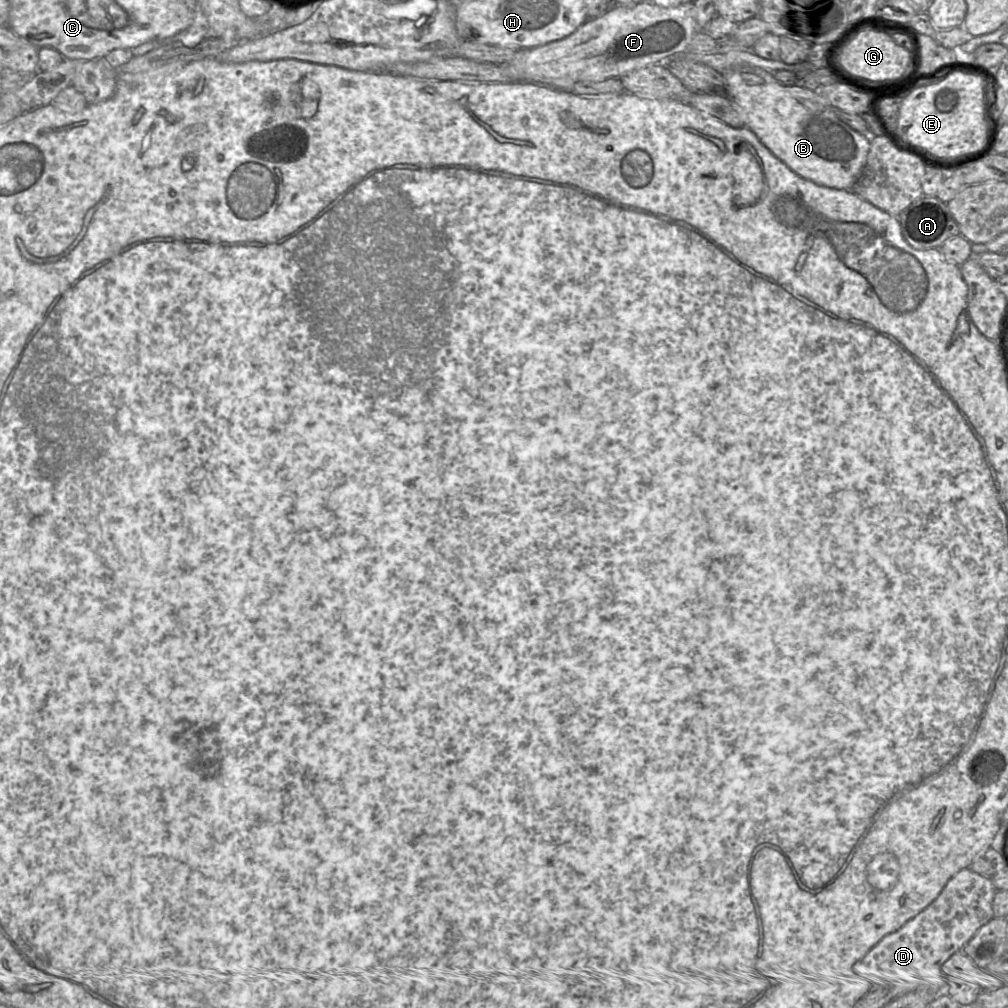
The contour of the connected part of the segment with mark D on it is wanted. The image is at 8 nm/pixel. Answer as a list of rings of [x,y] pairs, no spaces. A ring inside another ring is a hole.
[[[969,868],[958,871],[932,903],[898,930],[884,936],[854,964],[853,971],[873,986],[886,986],[893,994],[893,998],[916,989],[945,992],[947,979],[942,974],[942,964],[953,954],[961,951],[979,928],[994,917],[992,903],[996,891],[990,878],[983,877]]]

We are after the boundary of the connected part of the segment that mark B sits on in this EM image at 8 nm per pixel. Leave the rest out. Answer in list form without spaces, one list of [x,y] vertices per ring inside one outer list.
[[[745,65],[738,66],[732,68],[730,70],[724,71],[724,80],[725,87],[724,93],[728,96],[731,102],[734,105],[735,110],[738,115],[741,117],[744,127],[750,129],[760,140],[760,142],[779,160],[785,163],[793,172],[802,178],[812,181],[818,185],[834,188],[837,190],[851,190],[855,183],[860,178],[863,173],[864,166],[866,165],[867,156],[870,150],[870,139],[862,135],[861,133],[855,131],[850,126],[842,122],[836,115],[834,110],[838,110],[833,108],[826,99],[824,99],[821,95],[817,94],[815,91],[804,88],[802,86],[794,85],[794,86],[786,86],[778,82],[772,72],[769,72],[765,69]]]

